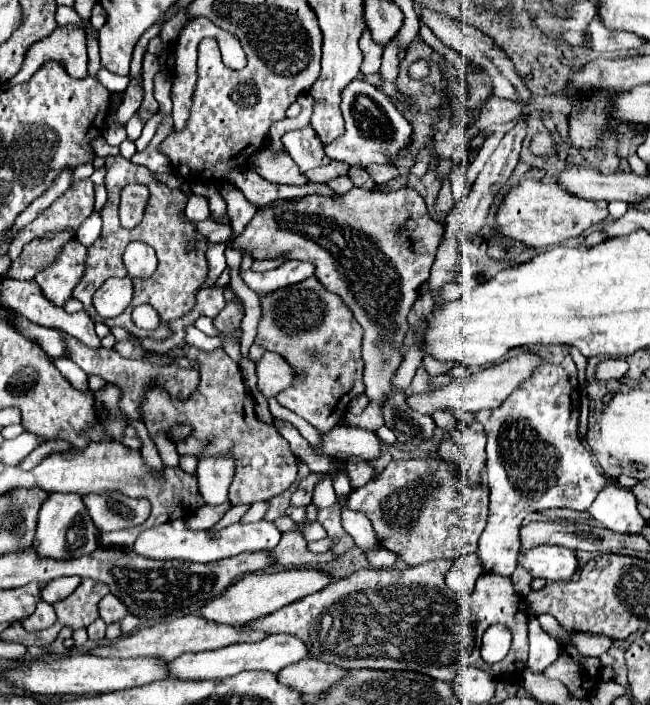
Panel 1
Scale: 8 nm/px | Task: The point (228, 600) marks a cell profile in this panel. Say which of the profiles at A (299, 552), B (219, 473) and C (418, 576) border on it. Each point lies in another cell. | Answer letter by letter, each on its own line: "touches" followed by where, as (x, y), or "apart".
A: touches (300, 566)
B: apart
C: touches (287, 605)

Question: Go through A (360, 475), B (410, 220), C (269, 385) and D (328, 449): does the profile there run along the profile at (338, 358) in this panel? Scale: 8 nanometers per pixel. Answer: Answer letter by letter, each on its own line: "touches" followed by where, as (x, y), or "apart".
A: apart
B: touches (354, 319)
C: touches (289, 368)
D: touches (333, 427)

